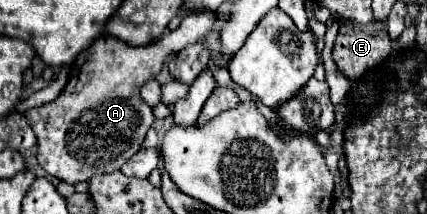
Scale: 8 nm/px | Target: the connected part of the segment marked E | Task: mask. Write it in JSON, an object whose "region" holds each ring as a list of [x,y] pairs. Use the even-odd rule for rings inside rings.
{"region":[[[380,19],[366,25],[340,21],[332,57],[346,77],[362,77],[392,53],[392,37]]]}

